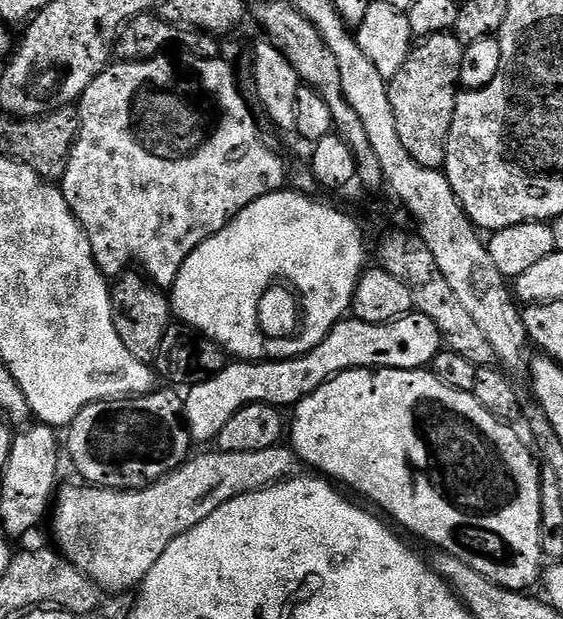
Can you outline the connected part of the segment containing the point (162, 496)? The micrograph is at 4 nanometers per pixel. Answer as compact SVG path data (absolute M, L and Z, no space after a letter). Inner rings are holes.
M280 442L269 450L248 450L246 454L212 450L203 452L200 456L192 455L186 464L147 488L78 488L75 484L69 485L68 488L60 487L49 516L51 532L55 535L54 547L78 572L84 572L104 593L127 592L130 588L132 591L138 589L149 570L153 570L157 558L165 554L169 542L193 530L197 522L205 522L205 518L209 518L213 510L225 506L225 502L246 492L256 492L268 488L270 484L281 484L284 480L298 477L300 472L301 461L294 448Z

